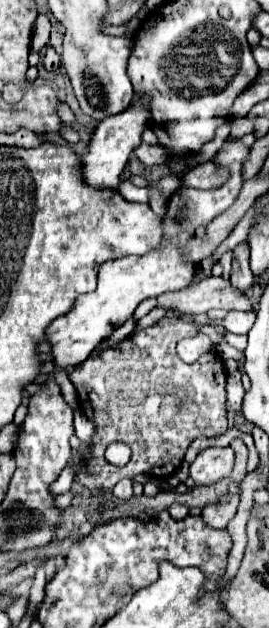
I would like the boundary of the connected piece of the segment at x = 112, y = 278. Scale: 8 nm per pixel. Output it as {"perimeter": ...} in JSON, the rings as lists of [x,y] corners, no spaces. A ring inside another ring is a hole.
{"perimeter":[[[226,143],[224,149],[214,157],[214,163],[226,167],[230,171],[230,179],[212,191],[198,191],[180,187],[168,201],[166,217],[162,223],[164,237],[160,247],[150,251],[148,255],[124,257],[116,261],[108,261],[98,271],[98,287],[92,293],[80,295],[72,309],[60,319],[54,319],[46,329],[46,341],[50,343],[50,353],[54,357],[56,369],[68,369],[70,365],[80,365],[88,355],[96,349],[96,345],[106,339],[114,329],[118,329],[128,317],[132,317],[134,309],[148,297],[158,297],[166,291],[178,291],[190,285],[196,267],[182,261],[182,247],[188,239],[194,237],[196,227],[206,227],[214,217],[224,213],[238,197],[242,189],[242,163],[248,157],[250,149],[244,143]]]}

